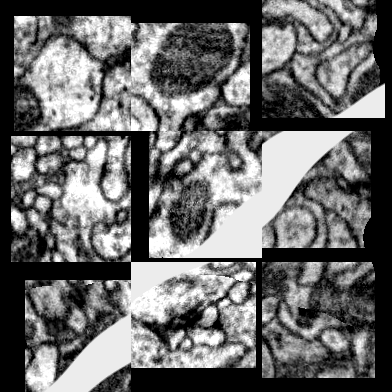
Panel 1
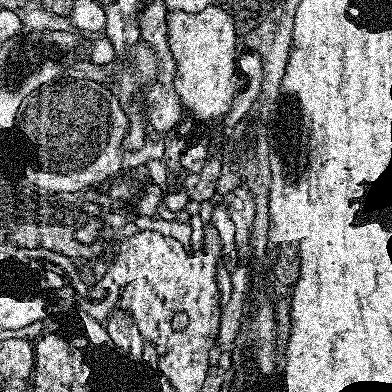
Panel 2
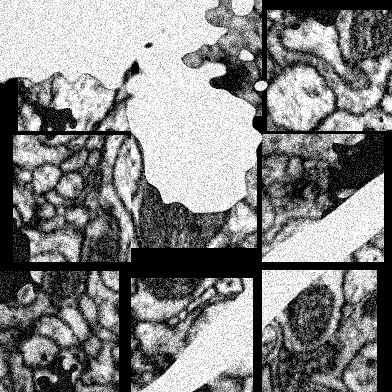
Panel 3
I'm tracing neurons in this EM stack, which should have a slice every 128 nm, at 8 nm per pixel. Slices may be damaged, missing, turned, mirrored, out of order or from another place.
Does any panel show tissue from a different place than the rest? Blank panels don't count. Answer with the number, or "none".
2

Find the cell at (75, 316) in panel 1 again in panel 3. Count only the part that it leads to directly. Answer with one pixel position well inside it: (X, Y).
(51, 326)

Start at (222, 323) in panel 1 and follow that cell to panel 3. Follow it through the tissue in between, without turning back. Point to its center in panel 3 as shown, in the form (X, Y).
(165, 343)

